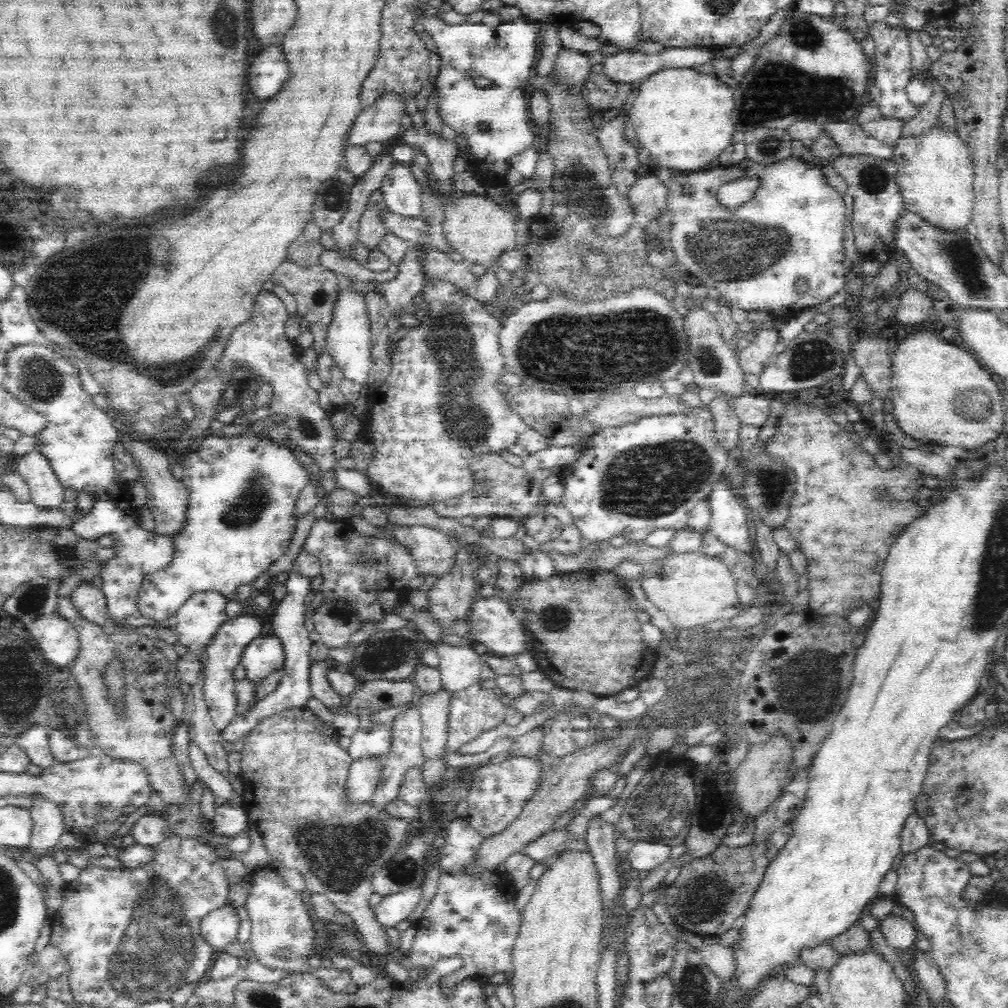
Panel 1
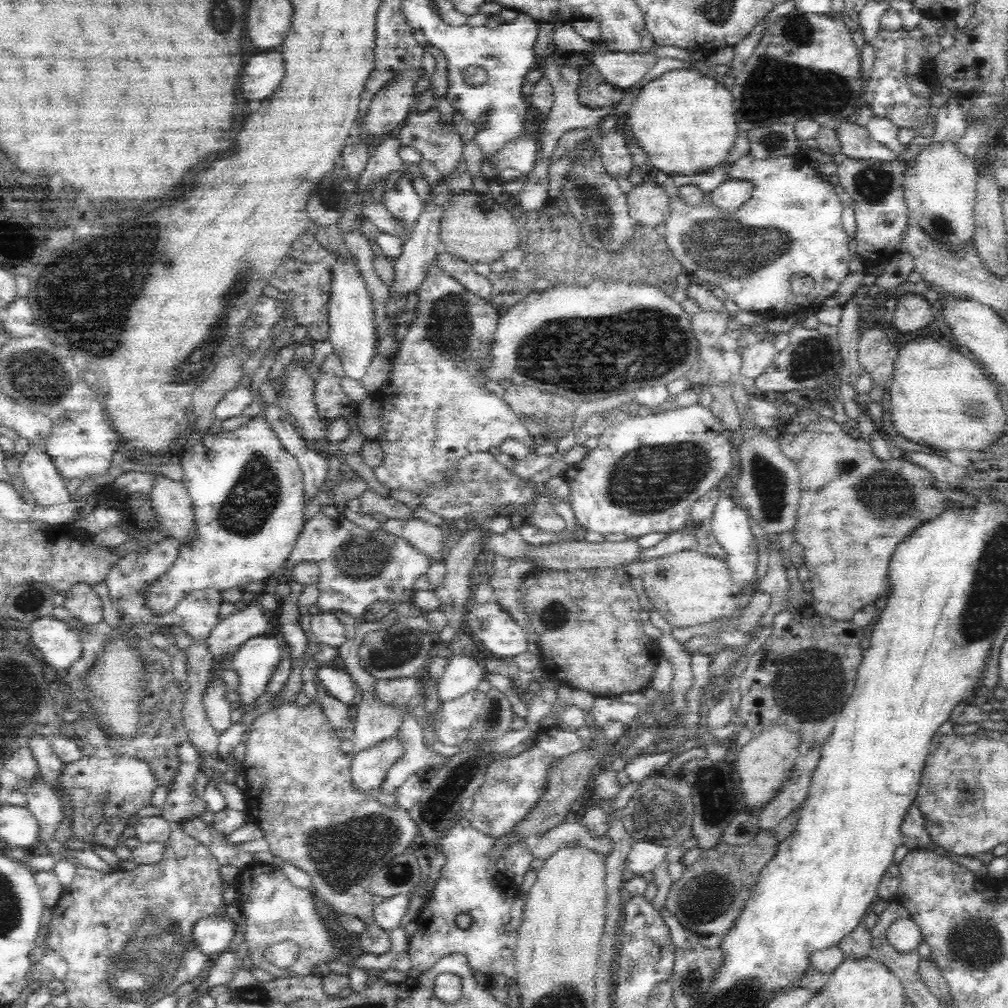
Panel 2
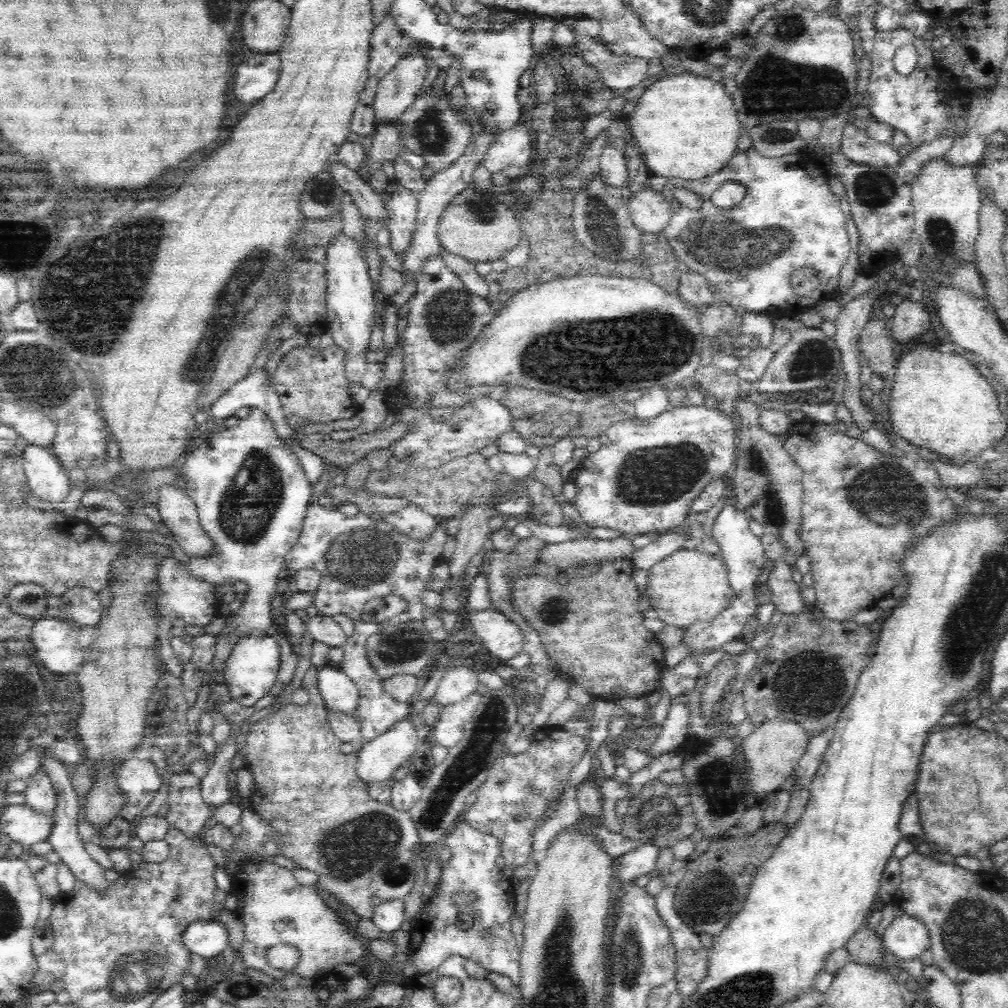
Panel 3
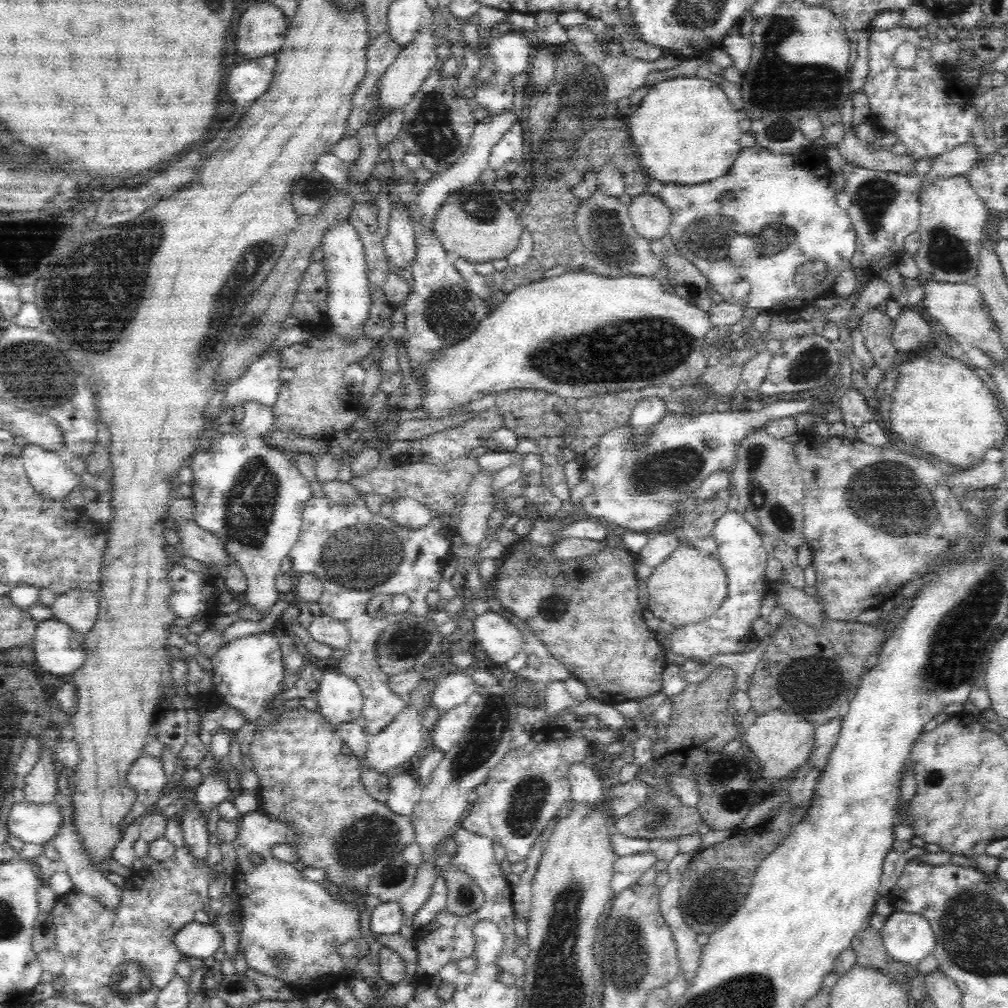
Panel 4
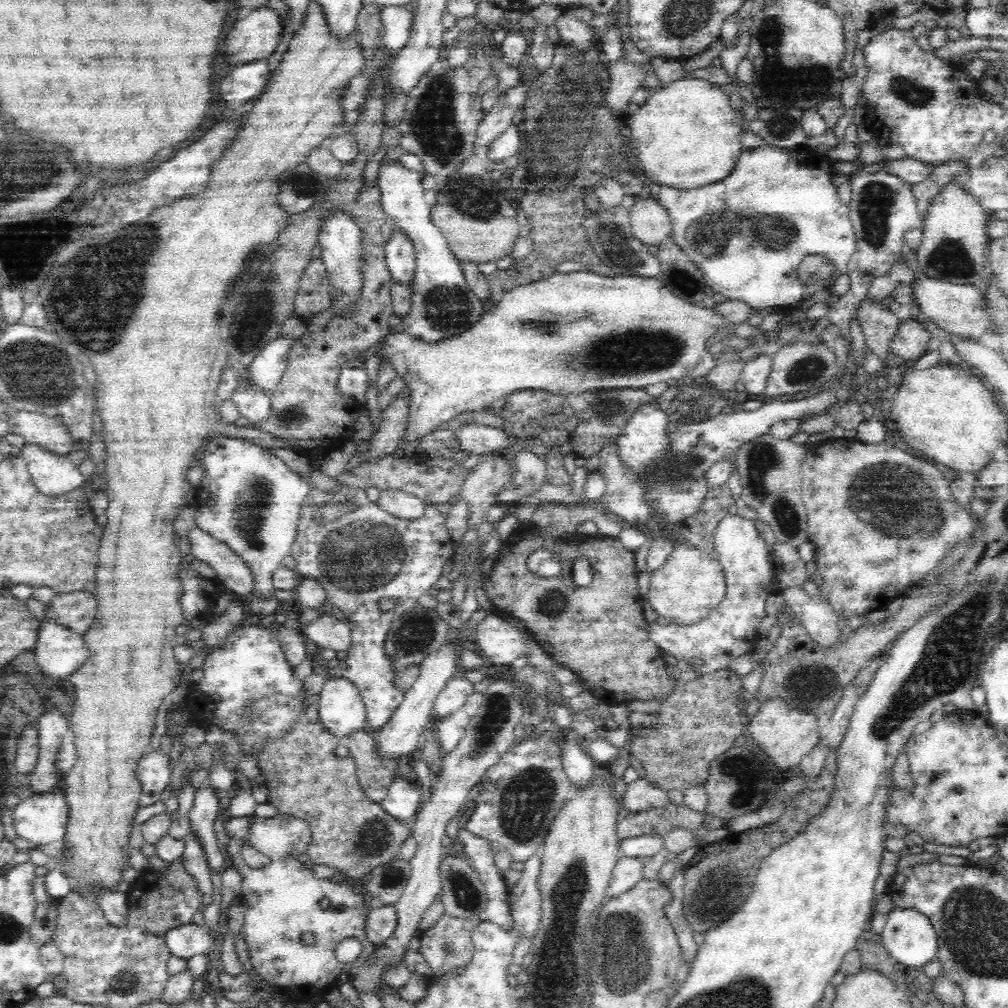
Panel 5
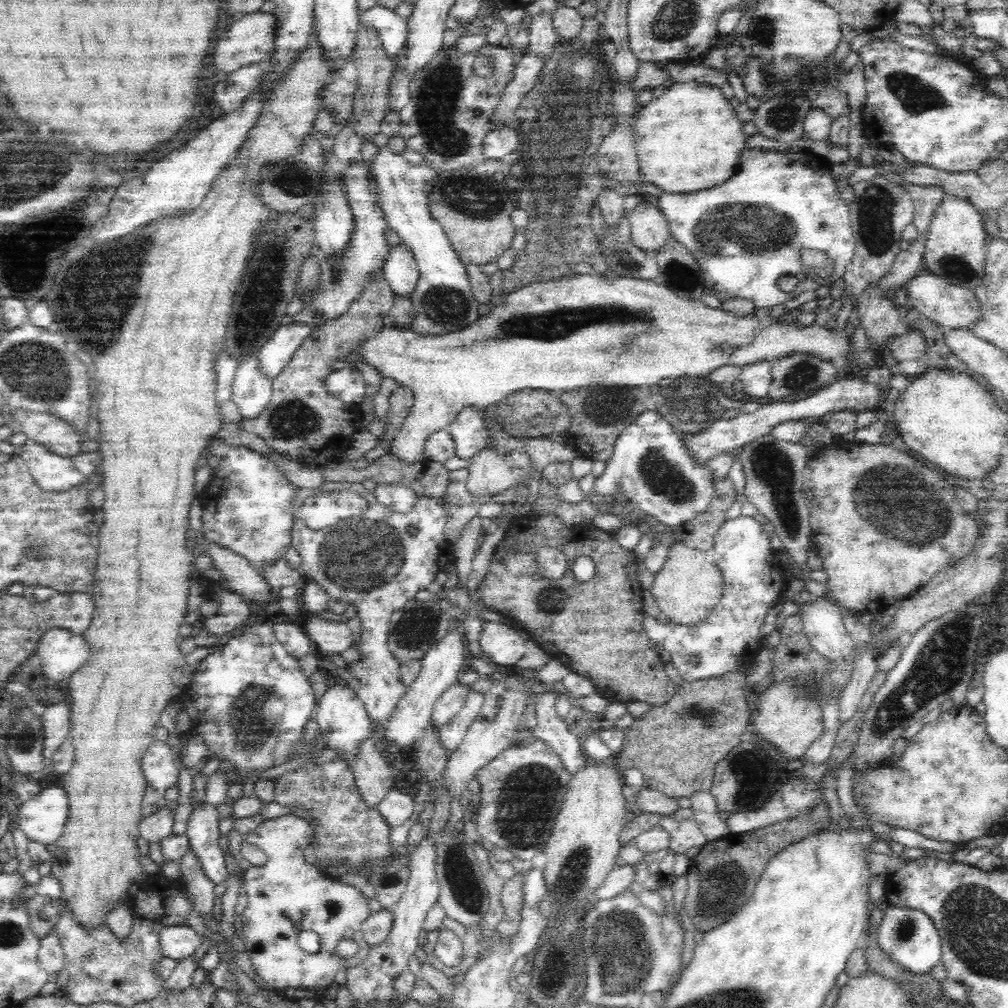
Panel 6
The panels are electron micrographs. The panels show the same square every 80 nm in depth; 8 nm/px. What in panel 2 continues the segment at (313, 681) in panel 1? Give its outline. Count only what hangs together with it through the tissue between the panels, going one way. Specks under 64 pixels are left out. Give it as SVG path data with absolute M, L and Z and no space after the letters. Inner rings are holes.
M318 673L316 679L316 700L321 704L324 714L330 721L330 724L336 728L339 737L352 739L352 734L355 725L350 723L353 713L351 706L343 703L340 699L334 698L327 690L319 679Z

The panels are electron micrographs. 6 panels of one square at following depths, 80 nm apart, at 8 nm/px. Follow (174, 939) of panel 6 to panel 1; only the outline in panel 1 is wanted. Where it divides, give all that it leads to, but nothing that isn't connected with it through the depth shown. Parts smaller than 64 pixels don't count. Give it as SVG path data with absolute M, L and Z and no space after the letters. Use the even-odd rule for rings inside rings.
M227 903L212 910L206 918L203 918L202 935L206 938L208 945L214 947L218 953L228 944L237 942L237 935L241 929L240 921L237 909Z

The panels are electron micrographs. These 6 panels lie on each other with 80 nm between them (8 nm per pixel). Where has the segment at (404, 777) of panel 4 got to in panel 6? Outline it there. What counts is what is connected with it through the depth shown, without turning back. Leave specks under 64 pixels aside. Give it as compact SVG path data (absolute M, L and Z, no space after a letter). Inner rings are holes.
M401 782L390 790L390 793L380 802L378 811L392 828L403 825L413 814L415 798L406 792L406 785Z

